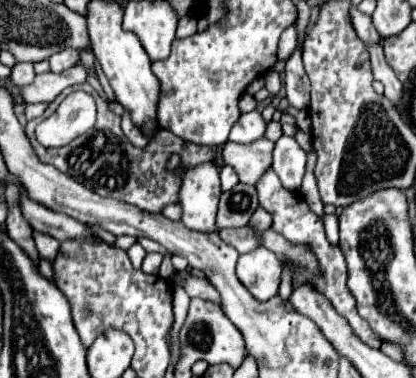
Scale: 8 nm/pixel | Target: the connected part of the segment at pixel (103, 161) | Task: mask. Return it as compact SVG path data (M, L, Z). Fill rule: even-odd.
M99 95L94 96L96 106L98 106L98 120L94 124L94 132L96 134L104 134L102 144L68 144L66 148L44 148L36 142L34 138L34 128L52 112L54 102L48 104L46 114L42 114L40 118L34 118L26 124L26 136L30 140L30 144L34 146L34 152L38 154L40 162L52 164L56 166L60 172L70 174L76 182L82 182L84 186L90 186L90 190L96 190L96 194L100 196L108 196L120 202L128 202L132 206L138 206L146 212L160 212L162 206L170 204L170 202L178 202L178 188L180 188L180 180L176 174L166 172L166 160L170 154L180 154L182 162L186 162L186 166L196 166L202 162L212 162L216 160L216 150L210 146L198 146L198 144L190 144L184 142L182 138L170 134L166 130L158 130L152 148L134 148L122 134L120 130L120 118L116 114L110 112L108 104L100 98Z

